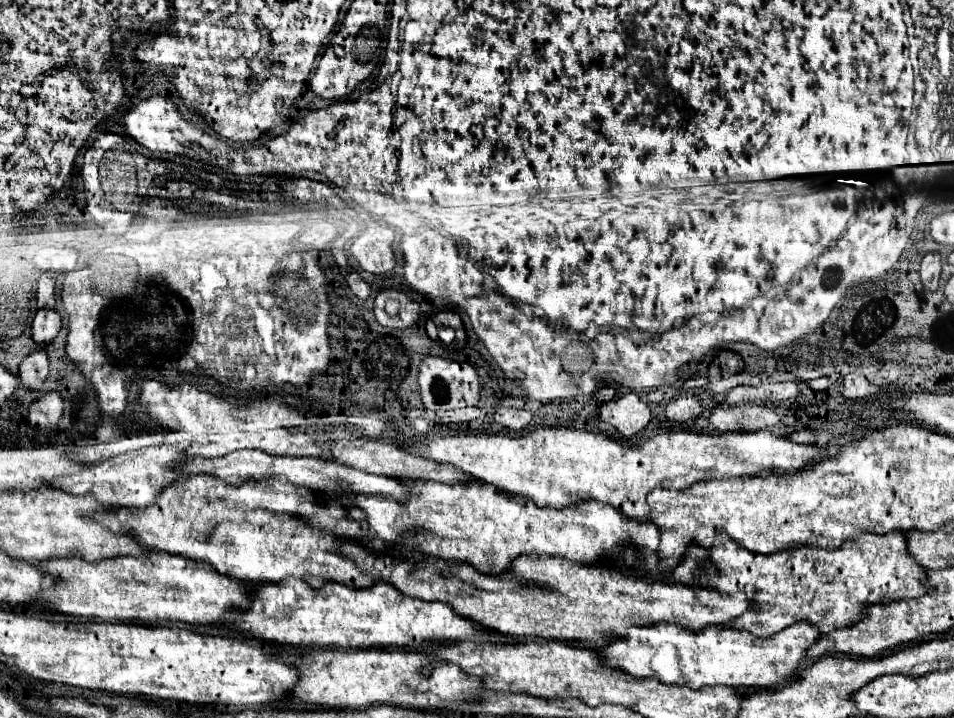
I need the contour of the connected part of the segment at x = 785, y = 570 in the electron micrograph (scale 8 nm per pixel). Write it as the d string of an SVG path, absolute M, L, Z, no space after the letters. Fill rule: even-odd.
M720 533L710 549L710 559L718 567L718 577L702 577L700 583L726 593L744 591L754 609L732 621L730 627L746 629L756 637L772 637L800 619L808 619L822 633L830 633L852 627L864 617L868 605L880 605L878 601L914 599L932 593L926 585L928 571L914 561L900 533L864 535L850 541L848 549L838 551L800 547L768 555L752 553ZM766 607L768 611L762 611Z

